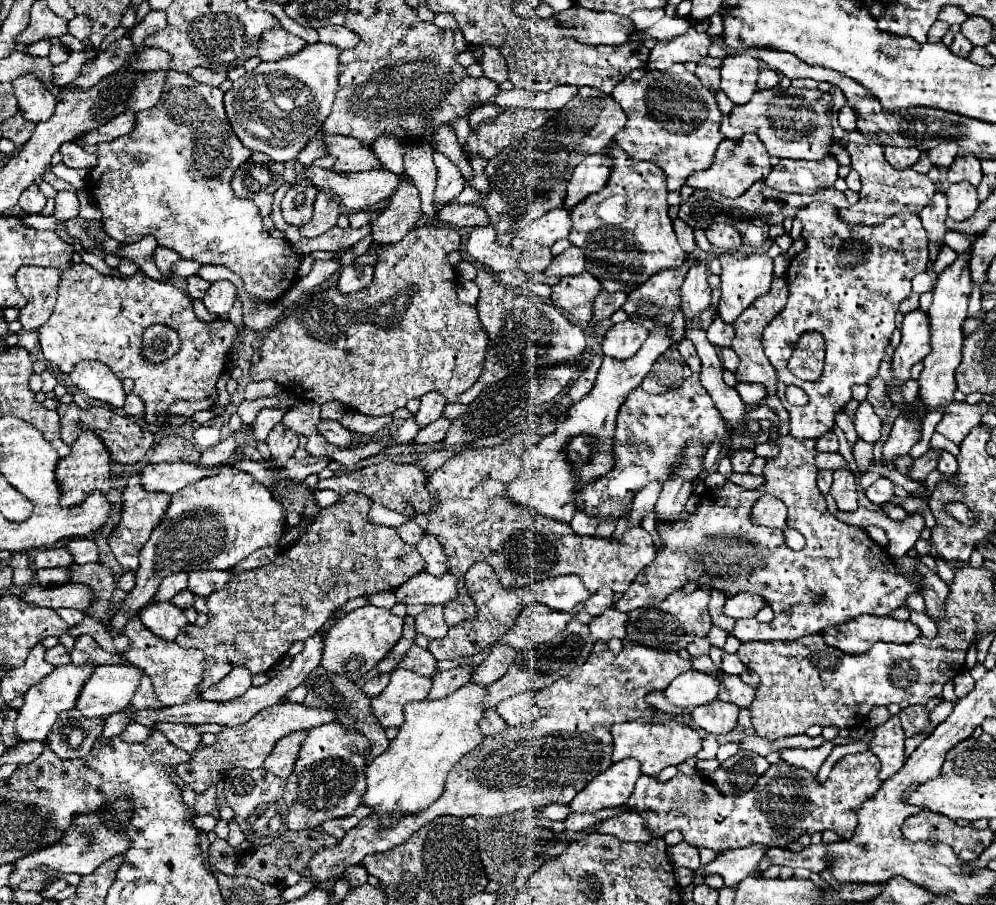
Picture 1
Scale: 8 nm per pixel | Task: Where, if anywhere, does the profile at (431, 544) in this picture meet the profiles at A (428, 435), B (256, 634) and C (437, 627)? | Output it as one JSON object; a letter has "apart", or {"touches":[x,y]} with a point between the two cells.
{"A":"apart","B":{"touches":[421,557]},"C":"apart"}

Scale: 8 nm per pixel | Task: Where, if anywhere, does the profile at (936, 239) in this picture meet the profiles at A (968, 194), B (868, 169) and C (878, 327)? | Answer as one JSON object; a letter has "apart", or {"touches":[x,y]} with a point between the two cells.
{"A":{"touches":[946,204]},"B":{"touches":[928,202]},"C":{"touches":[926,235]}}

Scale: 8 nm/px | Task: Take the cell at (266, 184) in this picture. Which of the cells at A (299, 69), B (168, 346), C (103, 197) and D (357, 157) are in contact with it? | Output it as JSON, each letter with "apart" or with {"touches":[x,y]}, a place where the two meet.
{"A":{"touches":[268,156]},"B":"apart","C":{"touches":[244,198]},"D":"apart"}

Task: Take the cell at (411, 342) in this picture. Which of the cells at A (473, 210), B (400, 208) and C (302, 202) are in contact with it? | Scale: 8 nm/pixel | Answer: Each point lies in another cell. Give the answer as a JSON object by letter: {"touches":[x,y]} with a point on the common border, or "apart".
{"A":{"touches":[446,225]},"B":{"touches":[398,240]},"C":"apart"}

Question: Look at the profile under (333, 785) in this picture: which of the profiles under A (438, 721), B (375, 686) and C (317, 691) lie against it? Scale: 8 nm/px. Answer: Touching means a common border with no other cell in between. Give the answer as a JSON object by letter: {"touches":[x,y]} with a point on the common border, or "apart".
{"A":{"touches":[365,783]},"B":"apart","C":{"touches":[358,733]}}

